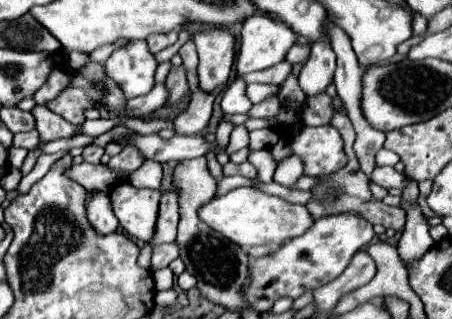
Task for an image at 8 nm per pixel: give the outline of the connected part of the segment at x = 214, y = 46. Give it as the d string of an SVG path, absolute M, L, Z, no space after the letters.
M208 26L194 34L194 44L198 50L198 88L202 92L212 92L226 84L230 78L234 62L236 38L226 28Z

